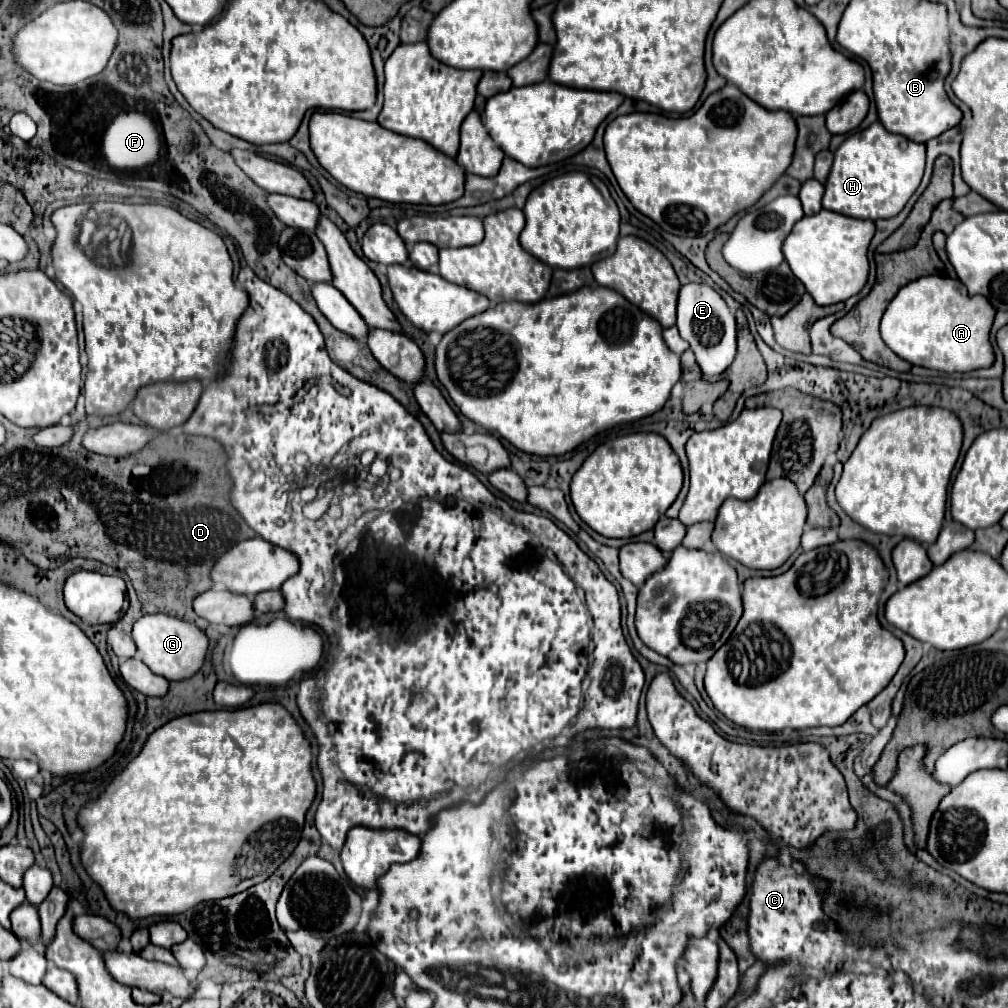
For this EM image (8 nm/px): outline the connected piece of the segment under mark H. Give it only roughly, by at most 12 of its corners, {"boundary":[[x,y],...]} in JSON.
{"boundary":[[880,121],[834,153],[824,209],[896,217],[918,189],[924,143]]}

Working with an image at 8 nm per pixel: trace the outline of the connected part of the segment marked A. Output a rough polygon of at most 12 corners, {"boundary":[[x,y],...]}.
{"boundary":[[930,275],[890,301],[880,333],[912,365],[994,363],[996,309]]}

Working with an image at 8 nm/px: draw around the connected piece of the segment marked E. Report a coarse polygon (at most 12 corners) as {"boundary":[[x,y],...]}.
{"boundary":[[704,283],[682,285],[680,337],[704,375],[736,355],[736,321]]}

